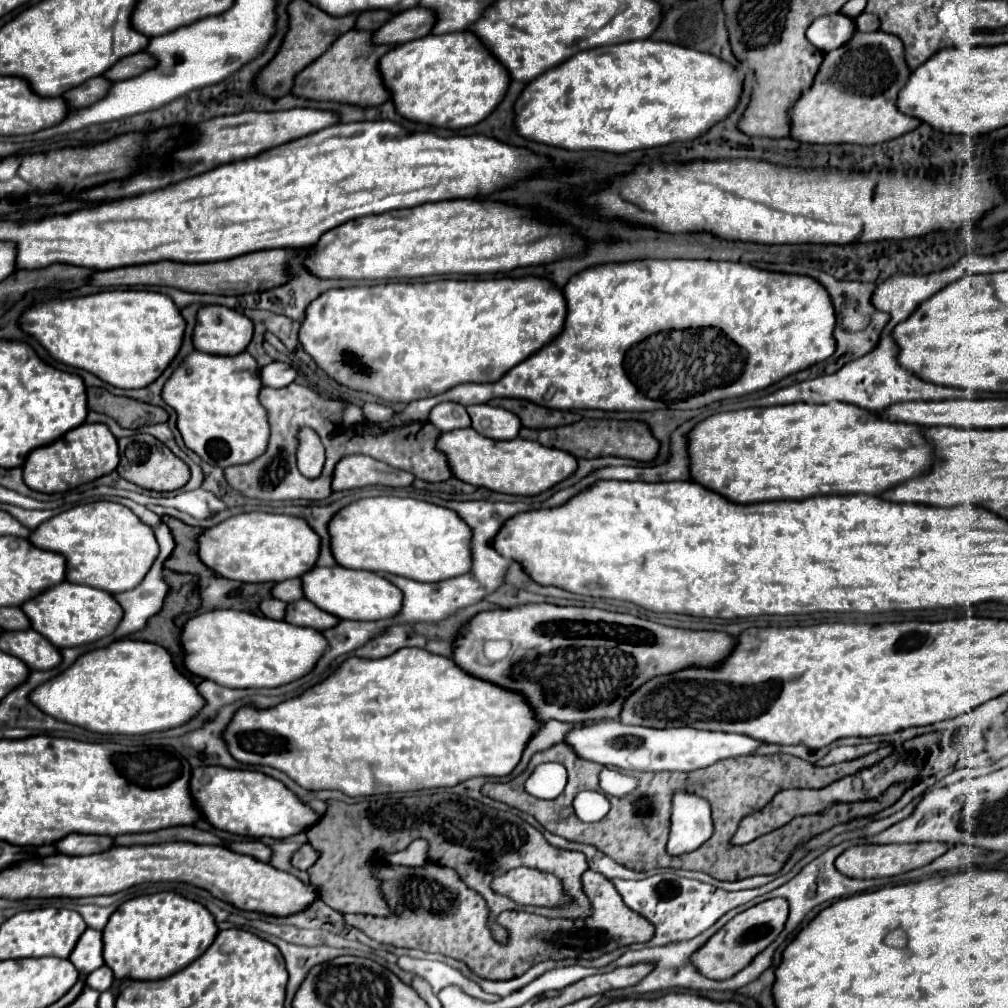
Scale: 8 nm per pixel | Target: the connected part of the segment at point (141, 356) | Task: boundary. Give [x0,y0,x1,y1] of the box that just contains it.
[20,290,184,388]

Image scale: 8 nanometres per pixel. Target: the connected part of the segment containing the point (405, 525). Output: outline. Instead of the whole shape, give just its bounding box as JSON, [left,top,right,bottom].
[328,496,472,582]

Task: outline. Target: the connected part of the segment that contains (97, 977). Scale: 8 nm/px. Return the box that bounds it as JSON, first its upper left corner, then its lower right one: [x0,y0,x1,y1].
[86,966,114,992]

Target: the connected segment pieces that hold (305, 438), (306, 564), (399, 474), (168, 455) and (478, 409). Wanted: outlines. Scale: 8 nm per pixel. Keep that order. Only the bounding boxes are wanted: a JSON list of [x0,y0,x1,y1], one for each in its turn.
[[298,428,324,480],[200,512,320,582],[332,454,414,490],[116,434,190,492],[466,404,522,440]]

